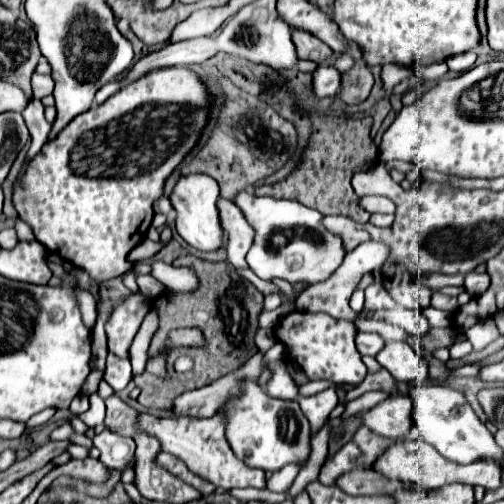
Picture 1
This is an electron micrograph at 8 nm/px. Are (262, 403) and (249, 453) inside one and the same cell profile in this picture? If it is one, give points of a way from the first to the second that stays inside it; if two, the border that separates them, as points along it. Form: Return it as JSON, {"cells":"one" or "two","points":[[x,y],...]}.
{"cells":"one","points":[[246,433]]}

